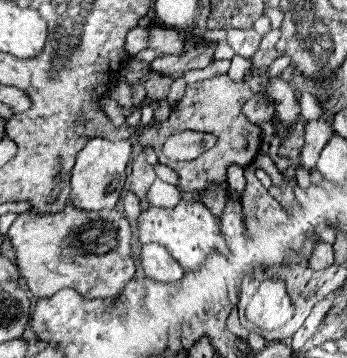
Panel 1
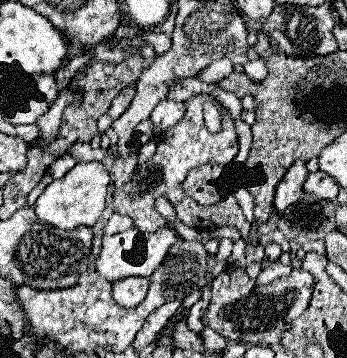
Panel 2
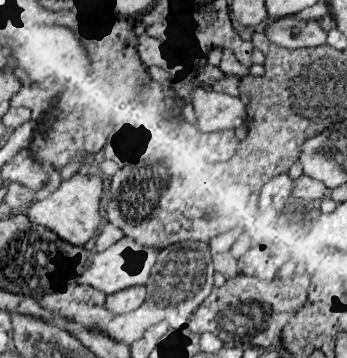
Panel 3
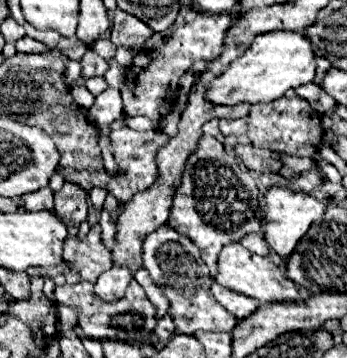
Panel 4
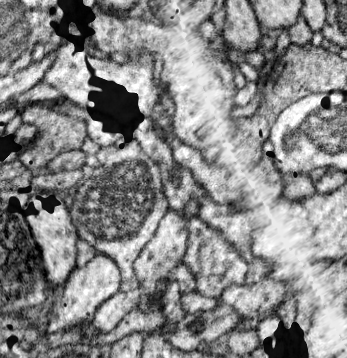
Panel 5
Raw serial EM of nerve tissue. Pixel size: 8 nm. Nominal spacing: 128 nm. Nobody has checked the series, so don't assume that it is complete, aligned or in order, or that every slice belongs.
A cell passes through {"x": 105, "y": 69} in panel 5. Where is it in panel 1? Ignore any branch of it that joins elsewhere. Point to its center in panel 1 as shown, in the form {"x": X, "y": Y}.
{"x": 4, "y": 27}

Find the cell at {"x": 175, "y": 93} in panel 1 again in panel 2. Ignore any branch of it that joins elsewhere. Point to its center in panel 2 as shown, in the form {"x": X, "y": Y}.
{"x": 206, "y": 30}

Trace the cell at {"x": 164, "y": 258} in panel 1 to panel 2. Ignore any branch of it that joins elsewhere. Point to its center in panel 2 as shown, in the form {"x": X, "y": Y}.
{"x": 129, "y": 293}

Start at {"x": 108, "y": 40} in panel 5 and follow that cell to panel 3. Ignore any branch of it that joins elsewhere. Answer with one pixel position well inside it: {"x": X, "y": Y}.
{"x": 152, "y": 51}

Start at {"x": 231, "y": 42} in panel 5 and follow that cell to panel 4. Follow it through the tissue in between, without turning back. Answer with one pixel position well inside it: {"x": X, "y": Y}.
{"x": 92, "y": 22}

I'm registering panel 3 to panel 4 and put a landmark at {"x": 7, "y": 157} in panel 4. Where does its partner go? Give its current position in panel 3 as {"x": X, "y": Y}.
{"x": 333, "y": 153}

